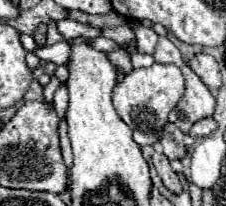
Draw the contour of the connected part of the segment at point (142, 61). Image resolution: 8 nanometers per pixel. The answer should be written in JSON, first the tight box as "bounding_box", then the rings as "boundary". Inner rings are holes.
{"bounding_box":[125,47,155,69],"boundary":[[[125,47],[127,49],[127,53],[129,53],[129,57],[131,57],[131,65],[137,69],[137,67],[149,67],[155,59],[151,57],[151,55],[147,55],[147,53],[139,53],[137,51],[137,47]]]}

